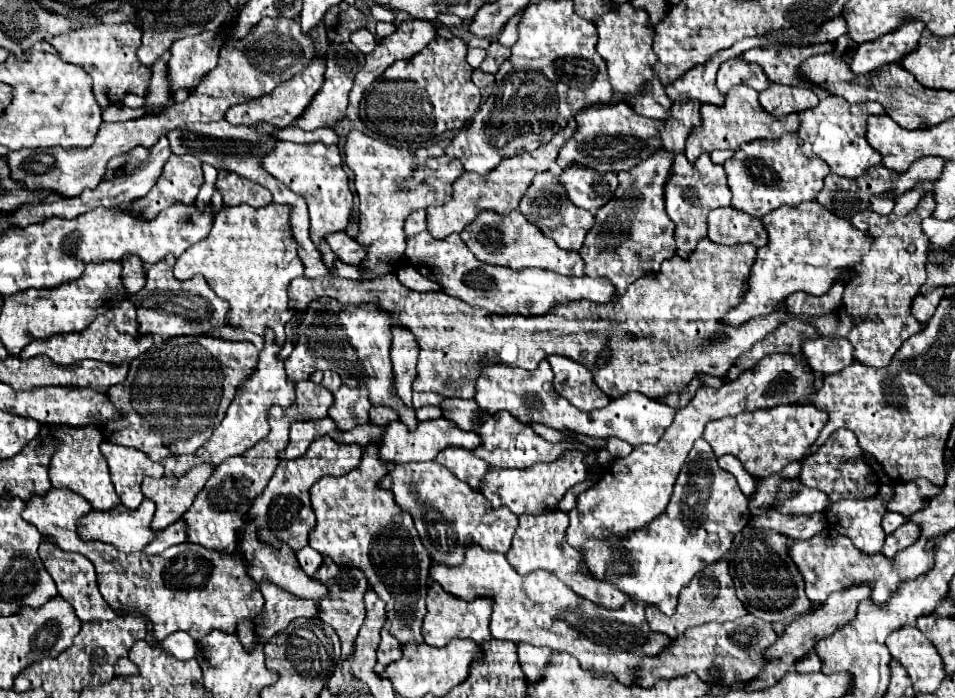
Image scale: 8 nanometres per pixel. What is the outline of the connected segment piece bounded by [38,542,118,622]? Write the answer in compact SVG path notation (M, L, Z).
M42 542L38 548L38 554L44 562L44 568L48 570L48 574L54 578L56 586L58 586L58 594L72 604L72 608L76 610L76 616L82 622L92 622L92 620L112 620L118 614L114 610L108 610L108 604L104 602L104 598L100 598L98 586L96 586L96 572L92 562L88 562L88 558L84 558L82 554L76 552L66 552L60 550L58 546L50 544L50 542Z

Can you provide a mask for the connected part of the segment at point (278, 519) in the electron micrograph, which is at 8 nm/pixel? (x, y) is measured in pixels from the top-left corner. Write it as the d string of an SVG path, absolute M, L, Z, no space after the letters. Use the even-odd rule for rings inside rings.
M316 438L304 456L288 462L280 462L276 472L272 474L264 492L252 502L250 514L260 530L260 540L266 540L272 546L280 546L286 542L292 550L300 550L308 544L308 532L316 524L316 518L310 508L310 486L318 482L322 476L342 476L350 470L358 468L362 458L360 446L340 446L332 442L332 438Z

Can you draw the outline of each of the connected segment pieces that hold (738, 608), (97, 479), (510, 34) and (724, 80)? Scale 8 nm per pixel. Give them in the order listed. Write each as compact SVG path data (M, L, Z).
M720 560L720 562L712 564L712 566L706 566L700 574L696 574L696 578L680 592L676 614L666 616L666 614L660 614L658 610L654 610L654 606L646 608L646 620L648 620L650 628L656 630L656 632L664 632L670 638L676 638L686 628L694 628L698 624L738 620L744 614L746 614L744 604L736 598L736 588L734 588L734 582L732 582L732 578L728 574L728 564L724 560Z
M50 426L50 434L56 440L56 452L50 460L50 482L54 488L68 488L90 502L94 510L110 510L116 506L116 492L110 482L108 466L98 446L104 440L102 432L96 426Z
M520 10L516 16L512 16L512 18L506 22L506 26L502 28L502 32L500 32L500 36L498 36L498 42L500 42L502 46L512 48L512 44L518 40L518 24L520 24L520 20L522 20L522 14L524 14L524 10Z
M734 58L724 62L724 66L720 66L716 86L722 94L726 94L736 84L748 84L750 88L762 92L764 88L768 88L770 82L766 74L760 70L760 66L746 64L746 62L740 62L740 58Z

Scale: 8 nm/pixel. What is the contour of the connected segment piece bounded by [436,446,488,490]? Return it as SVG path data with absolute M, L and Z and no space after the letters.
M448 446L444 448L438 456L436 462L446 466L452 474L456 474L460 480L470 484L474 490L480 484L480 478L488 470L488 464L482 458L476 458L470 454L470 450L458 448L458 446Z

